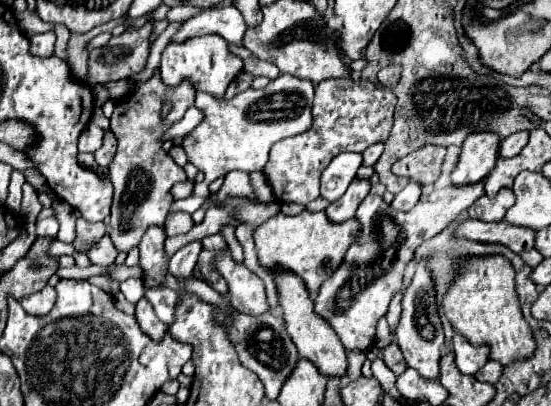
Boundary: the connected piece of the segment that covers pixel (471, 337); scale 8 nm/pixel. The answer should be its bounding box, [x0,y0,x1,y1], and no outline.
[441,256,535,366]

